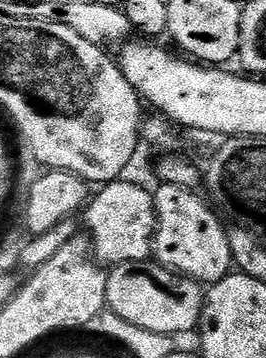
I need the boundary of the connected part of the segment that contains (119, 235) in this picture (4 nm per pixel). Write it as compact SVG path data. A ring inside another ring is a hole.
M128 177L105 183L97 191L100 192L89 198L82 215L95 258L104 265L149 262L153 258L152 242L158 222L155 194L140 183L131 183Z

